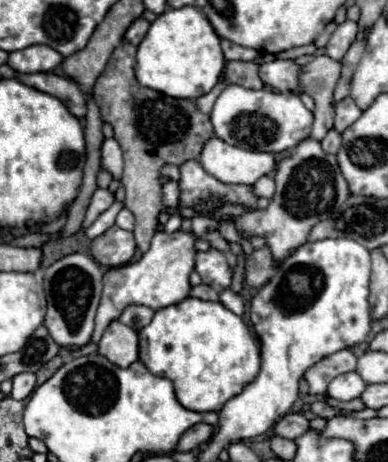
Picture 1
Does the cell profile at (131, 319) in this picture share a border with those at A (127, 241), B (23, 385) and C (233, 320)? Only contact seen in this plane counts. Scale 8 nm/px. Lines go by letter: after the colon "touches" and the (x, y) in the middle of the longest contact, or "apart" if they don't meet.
A: apart
B: apart
C: touches (149, 322)

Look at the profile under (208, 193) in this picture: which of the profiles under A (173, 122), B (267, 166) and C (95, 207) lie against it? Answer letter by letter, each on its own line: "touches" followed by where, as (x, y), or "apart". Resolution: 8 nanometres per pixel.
A: touches (188, 159)
B: touches (220, 180)
C: apart

